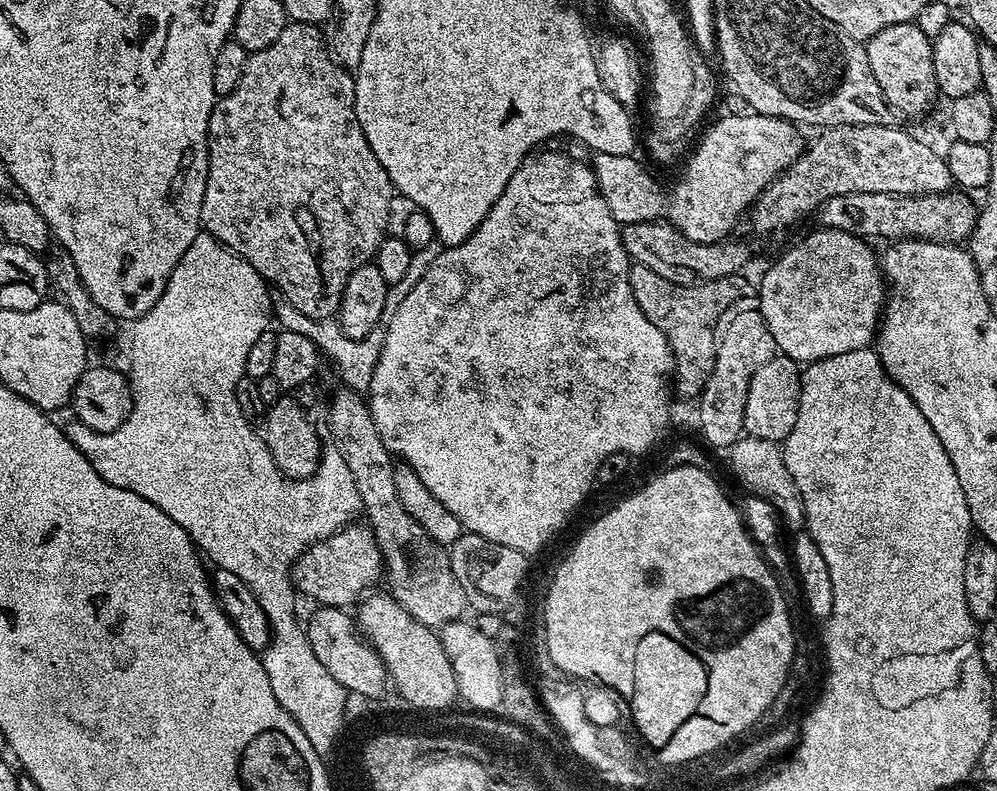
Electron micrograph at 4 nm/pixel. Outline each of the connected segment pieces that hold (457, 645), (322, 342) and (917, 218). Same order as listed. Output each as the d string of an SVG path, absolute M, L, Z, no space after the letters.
M468 618L451 620L439 629L438 635L454 670L459 699L465 700L468 703L465 705L477 713L495 713L502 702L502 652L500 648L500 651L496 649L497 641L486 638L486 634L482 634L482 630Z
M435 240L428 246L424 246L422 250L413 252L410 260L409 269L405 273L405 277L401 282L391 284L388 287L388 292L385 299L385 309L382 310L382 315L379 319L379 327L375 328L371 334L367 335L364 339L352 339L344 331L342 331L339 321L335 319L320 320L307 318L301 311L295 310L294 306L290 306L290 302L286 299L281 299L277 305L278 318L280 314L279 327L286 332L303 334L310 338L312 342L317 344L317 348L328 359L333 360L336 369L335 373L338 376L348 376L348 360L360 360L360 352L376 352L381 354L382 342L385 338L384 329L390 324L391 319L394 318L395 312L399 309L399 305L403 303L403 299L410 294L411 290L414 290L415 283L422 278L423 274L430 268L430 263L434 262L435 258L438 258L438 254L443 252L443 245L441 242Z
M949 190L921 196L894 194L838 194L818 209L819 223L826 228L842 230L865 238L885 236L888 242L897 240L933 240L939 244L963 245L976 229L978 204L964 190Z

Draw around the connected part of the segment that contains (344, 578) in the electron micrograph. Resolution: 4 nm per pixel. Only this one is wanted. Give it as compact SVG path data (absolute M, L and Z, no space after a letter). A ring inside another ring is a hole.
M356 522L340 532L336 532L330 538L314 542L304 550L292 563L290 573L290 584L293 589L296 588L304 596L309 596L312 600L317 600L317 605L325 608L347 609L348 604L355 605L365 594L371 593L376 583L381 583L382 573L384 572L384 559L380 557L380 550L376 545L376 539L371 528L363 523Z

